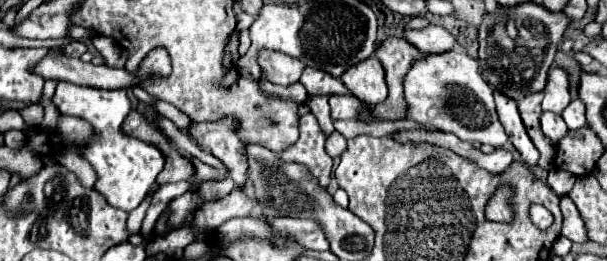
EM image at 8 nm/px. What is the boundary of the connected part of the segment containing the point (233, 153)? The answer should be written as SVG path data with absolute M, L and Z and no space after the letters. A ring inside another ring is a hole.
M223 119L223 121L205 121L205 123L191 123L189 133L197 137L199 145L205 145L211 149L211 153L223 161L229 169L229 177L235 181L237 189L249 191L247 185L247 163L239 155L245 147L245 143L235 135L233 131L233 119Z

